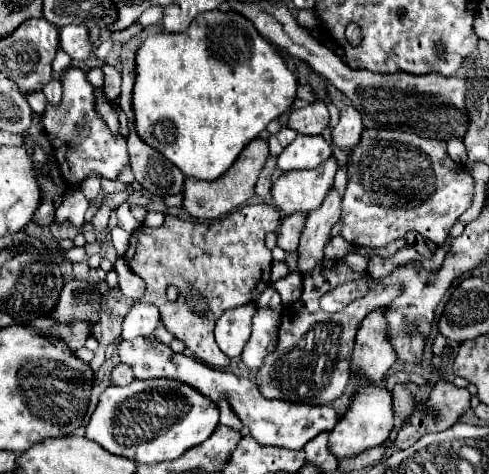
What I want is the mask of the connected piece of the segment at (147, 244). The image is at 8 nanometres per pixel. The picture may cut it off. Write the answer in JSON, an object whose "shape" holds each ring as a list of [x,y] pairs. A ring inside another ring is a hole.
{"shape":[[[261,203],[261,205],[247,205],[247,207],[227,215],[225,219],[209,223],[209,225],[195,223],[195,221],[181,221],[177,217],[167,215],[165,223],[159,229],[141,225],[131,235],[129,249],[125,253],[125,261],[147,283],[147,289],[145,289],[145,295],[141,297],[141,301],[157,305],[165,329],[169,333],[173,333],[179,341],[183,341],[197,359],[201,359],[205,365],[209,365],[213,369],[225,369],[231,363],[231,359],[217,347],[217,343],[213,339],[213,327],[215,327],[217,319],[227,309],[257,301],[259,295],[265,291],[265,287],[271,281],[269,271],[271,271],[273,257],[271,257],[271,251],[265,247],[265,235],[271,231],[277,231],[279,219],[281,219],[281,213],[273,205]],[[169,285],[175,285],[179,289],[177,301],[167,299],[165,291]]]}

